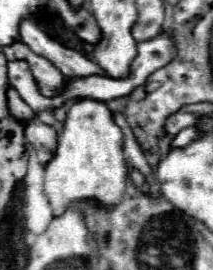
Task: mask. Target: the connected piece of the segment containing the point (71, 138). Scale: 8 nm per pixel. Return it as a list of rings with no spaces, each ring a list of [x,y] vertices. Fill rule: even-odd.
[[[96,99],[76,101],[66,115],[64,131],[58,137],[58,149],[46,163],[44,193],[52,205],[54,215],[62,215],[74,201],[96,199],[106,207],[112,207],[122,199],[126,187],[126,159],[124,159],[124,135],[114,123],[114,115],[106,103]]]

